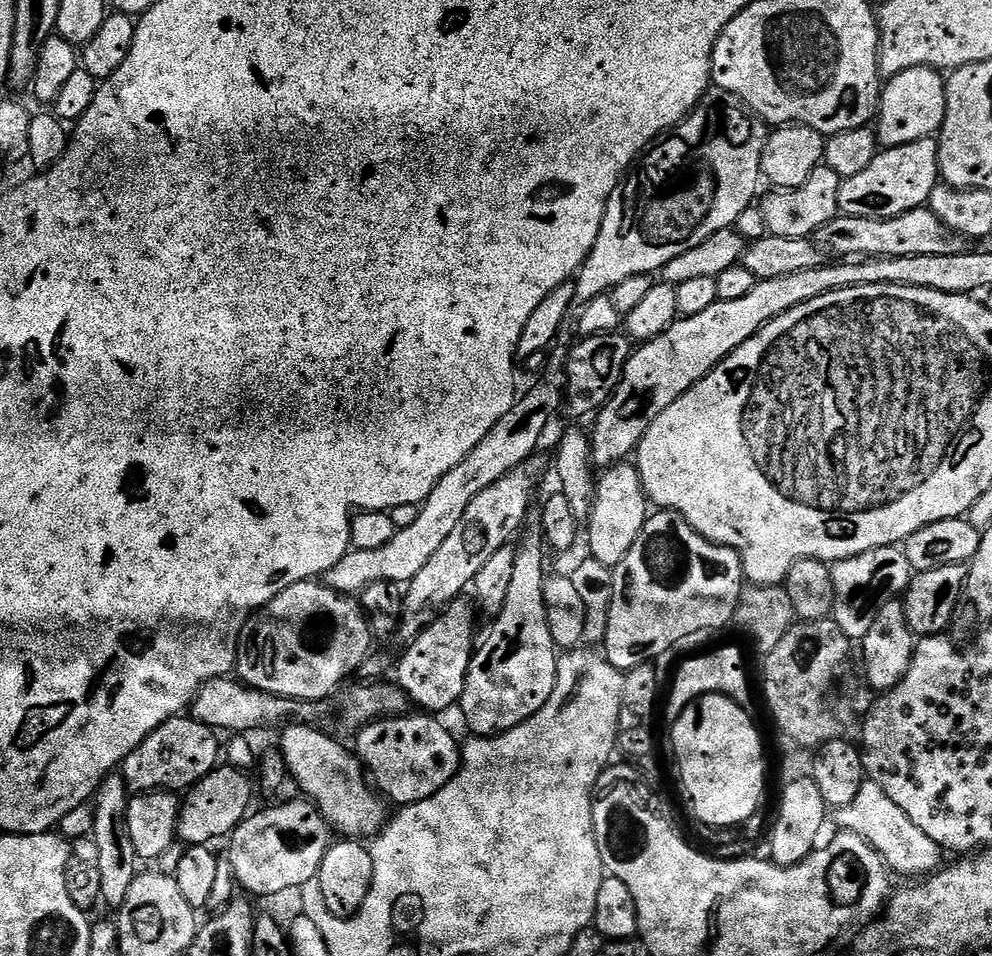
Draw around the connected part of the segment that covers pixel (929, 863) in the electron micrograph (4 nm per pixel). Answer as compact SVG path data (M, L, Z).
M865 779L862 790L858 790L858 798L854 798L850 806L835 809L834 816L843 831L858 834L858 838L867 842L897 877L900 875L912 876L908 878L924 878L945 863L945 849L940 848L938 842L934 842L934 838L918 830L918 826L910 822L908 815L886 795L886 790L882 790L878 782Z

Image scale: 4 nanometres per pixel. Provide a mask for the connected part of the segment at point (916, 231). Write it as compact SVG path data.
M927 206L885 220L837 214L830 222L826 222L826 226L817 230L814 243L829 257L836 256L832 258L962 255L970 248L965 236L950 230L950 226L946 226Z

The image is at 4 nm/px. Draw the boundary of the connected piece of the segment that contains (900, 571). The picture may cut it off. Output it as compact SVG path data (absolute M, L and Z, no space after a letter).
M900 546L875 548L854 558L837 560L831 565L831 570L834 582L831 619L842 626L842 634L846 634L846 638L853 642L863 641L864 636L870 634L870 626L874 618L878 618L878 610L882 610L886 602L903 597L914 575L910 562L906 562L904 549Z

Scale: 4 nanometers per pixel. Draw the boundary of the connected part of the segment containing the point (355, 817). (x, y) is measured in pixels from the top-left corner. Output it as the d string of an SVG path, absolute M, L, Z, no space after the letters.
M292 722L283 729L278 748L284 753L289 777L296 779L297 786L304 791L301 793L316 805L333 833L341 832L341 837L361 842L375 837L390 816L384 809L385 801L370 783L355 751L351 747L343 748L334 737L312 727L316 726Z

